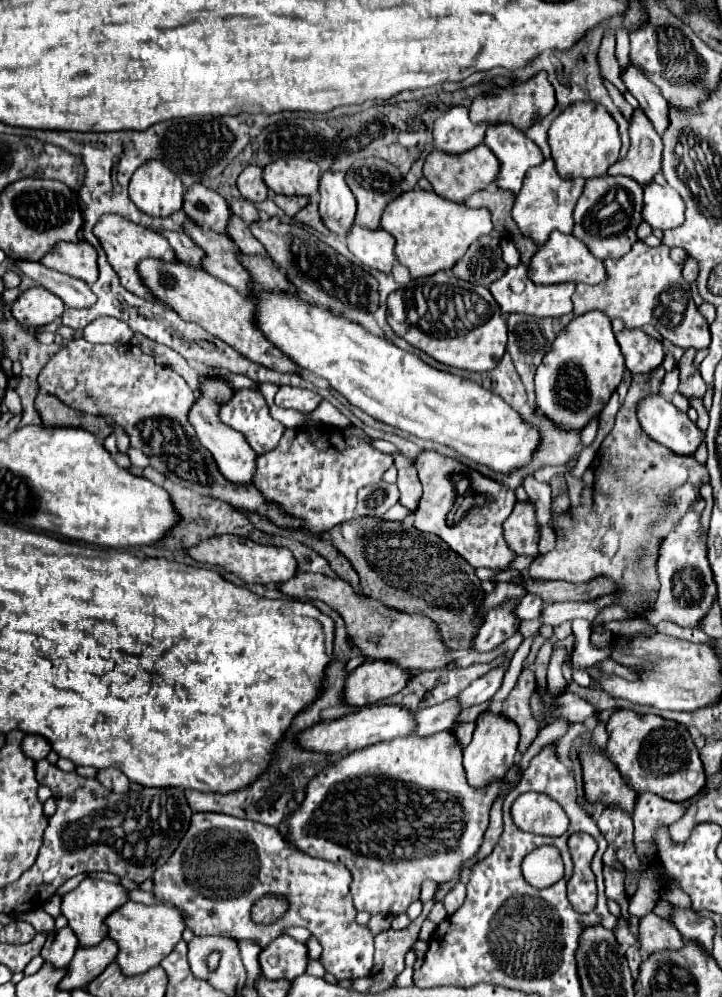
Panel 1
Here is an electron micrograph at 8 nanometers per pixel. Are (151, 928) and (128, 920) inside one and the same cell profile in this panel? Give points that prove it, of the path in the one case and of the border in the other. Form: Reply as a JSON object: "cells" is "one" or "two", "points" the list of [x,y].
{"cells":"one","points":[[139,932]]}

